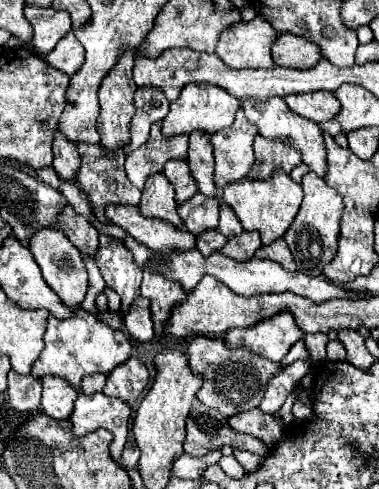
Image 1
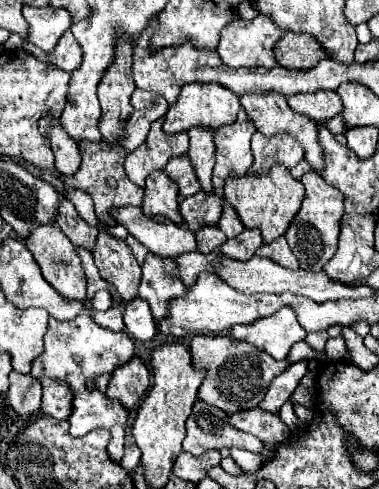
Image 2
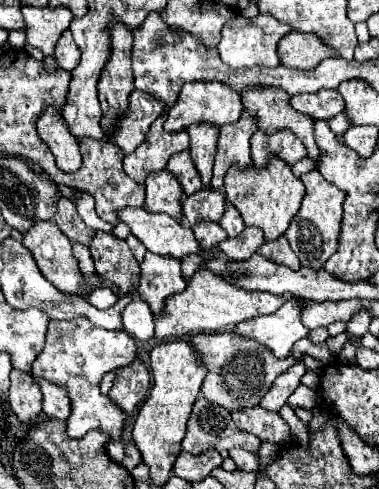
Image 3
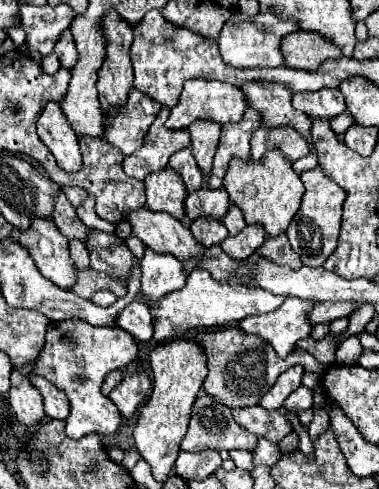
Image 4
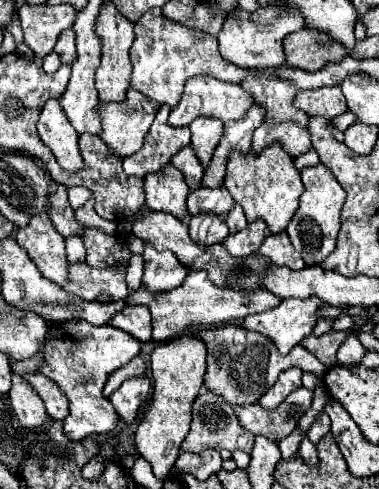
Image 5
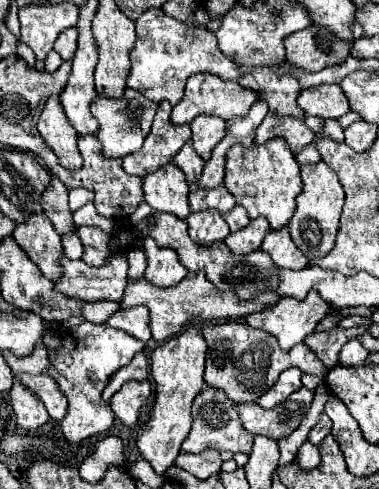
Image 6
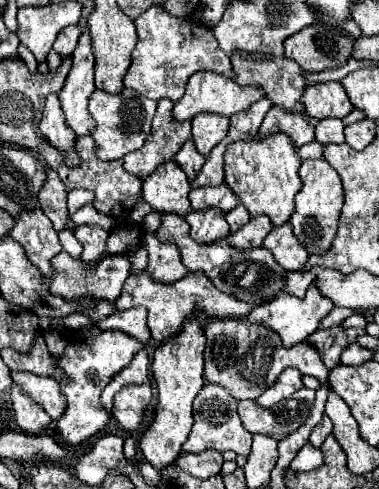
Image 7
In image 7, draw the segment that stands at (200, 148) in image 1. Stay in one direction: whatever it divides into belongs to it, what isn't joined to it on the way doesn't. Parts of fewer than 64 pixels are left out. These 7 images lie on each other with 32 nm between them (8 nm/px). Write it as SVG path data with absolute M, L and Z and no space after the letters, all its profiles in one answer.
M200 114L192 120L192 140L196 150L202 156L208 156L210 150L224 140L228 132L228 118L214 116L214 114Z

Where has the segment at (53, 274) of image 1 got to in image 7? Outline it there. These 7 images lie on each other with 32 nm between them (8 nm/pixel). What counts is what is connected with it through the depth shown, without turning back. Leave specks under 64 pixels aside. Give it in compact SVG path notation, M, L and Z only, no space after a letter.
M42 210L22 212L20 218L16 218L10 236L26 250L28 260L36 264L44 276L52 276L52 258L62 252L62 246L58 232Z

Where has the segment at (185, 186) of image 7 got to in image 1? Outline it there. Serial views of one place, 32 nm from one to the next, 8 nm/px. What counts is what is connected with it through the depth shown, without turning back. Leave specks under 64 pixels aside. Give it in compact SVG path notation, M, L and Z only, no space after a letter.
M162 174L150 176L148 184L142 190L138 212L144 218L158 218L180 230L184 224L176 212L176 206L178 204L172 196L172 184L168 184L168 180L164 180Z

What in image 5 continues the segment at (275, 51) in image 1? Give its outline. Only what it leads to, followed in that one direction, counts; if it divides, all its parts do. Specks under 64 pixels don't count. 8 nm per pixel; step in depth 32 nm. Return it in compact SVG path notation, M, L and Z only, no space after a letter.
M298 30L284 38L284 54L286 66L300 68L300 70L320 70L328 62L342 60L346 52L334 42L324 36L324 32L316 30Z

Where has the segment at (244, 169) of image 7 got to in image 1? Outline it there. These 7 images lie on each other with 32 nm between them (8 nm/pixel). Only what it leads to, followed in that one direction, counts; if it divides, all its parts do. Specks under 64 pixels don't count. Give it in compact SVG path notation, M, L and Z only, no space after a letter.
M274 172L274 176L270 180L240 180L236 184L230 184L228 188L224 188L224 202L228 206L232 206L232 210L236 212L242 228L246 232L260 232L262 238L262 246L272 244L274 240L282 238L282 234L288 230L288 226L292 224L292 220L296 218L296 212L302 204L302 186L292 182L292 178L284 172Z

